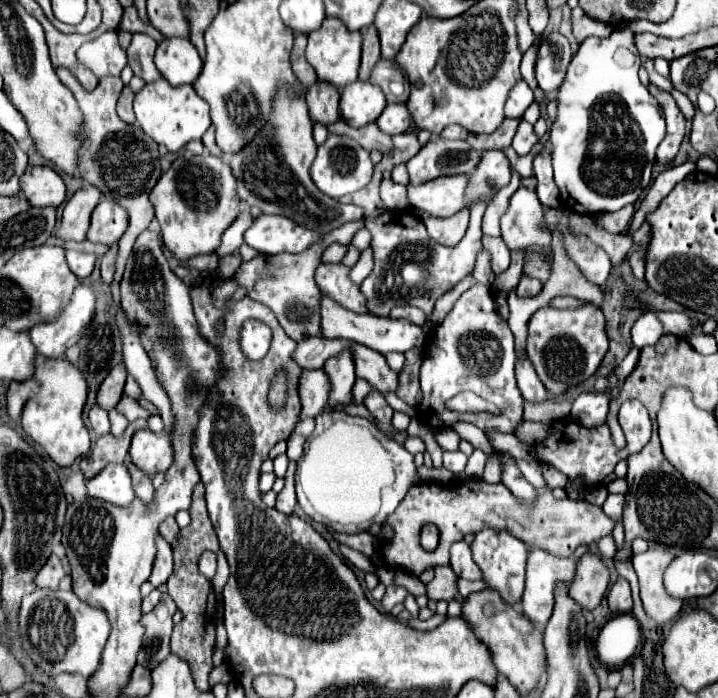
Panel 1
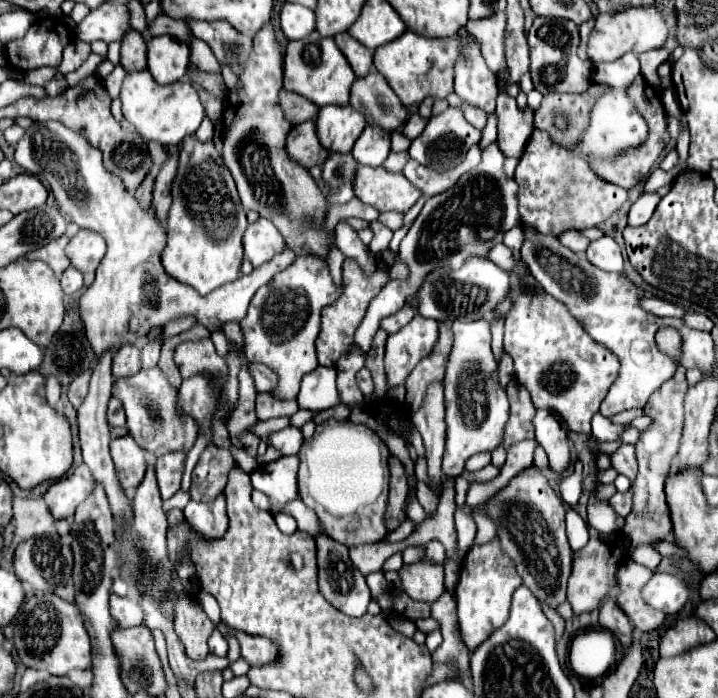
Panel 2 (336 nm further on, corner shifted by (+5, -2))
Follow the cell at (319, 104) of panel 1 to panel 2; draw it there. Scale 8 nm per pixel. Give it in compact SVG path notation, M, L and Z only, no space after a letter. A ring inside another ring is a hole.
M314 122L294 126L288 134L286 150L292 162L300 162L300 166L304 166L306 170L310 170L312 166L322 166L324 158L328 158L328 152L322 148L316 136Z

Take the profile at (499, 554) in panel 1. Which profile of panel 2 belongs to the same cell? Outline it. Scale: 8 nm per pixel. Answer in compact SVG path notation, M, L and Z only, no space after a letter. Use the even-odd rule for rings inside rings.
M496 538L486 546L472 546L464 558L454 598L458 606L458 628L470 652L476 650L476 646L480 646L480 642L484 642L484 638L488 638L492 630L500 628L508 620L510 598L514 590L522 584L522 578L516 574L514 562L508 560L506 564L506 560L508 558L500 550Z

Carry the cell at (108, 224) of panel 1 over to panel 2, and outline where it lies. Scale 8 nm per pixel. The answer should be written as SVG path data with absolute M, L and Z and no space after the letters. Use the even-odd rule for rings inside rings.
M80 230L66 246L66 254L74 268L80 272L96 272L100 260L104 258L106 242L100 234L94 234L92 230Z

